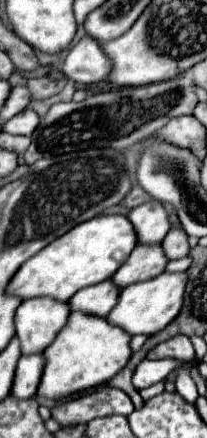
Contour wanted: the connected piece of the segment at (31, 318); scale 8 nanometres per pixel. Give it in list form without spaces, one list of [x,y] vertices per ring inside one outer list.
[[[50,296],[24,300],[16,310],[16,336],[20,338],[22,352],[44,352],[44,348],[48,348],[56,334],[66,326],[68,316],[68,302],[58,302]]]

